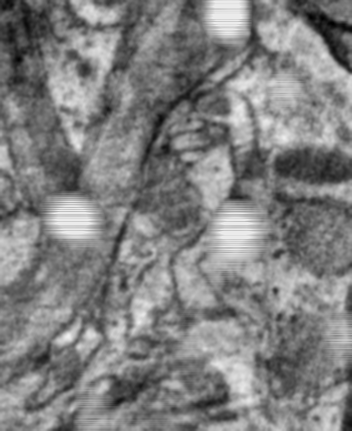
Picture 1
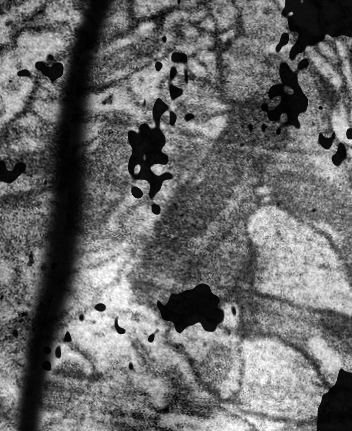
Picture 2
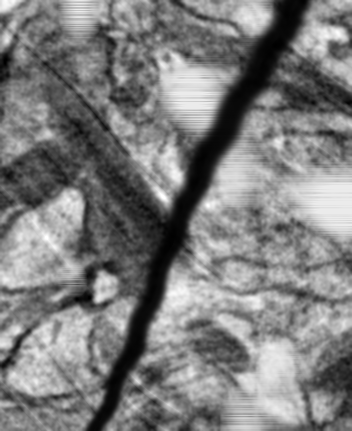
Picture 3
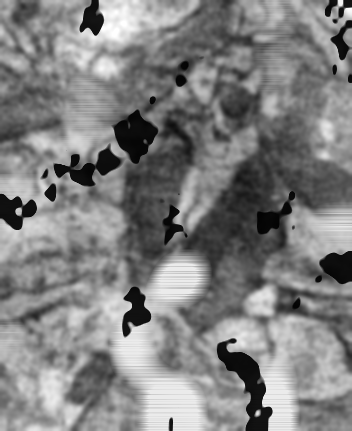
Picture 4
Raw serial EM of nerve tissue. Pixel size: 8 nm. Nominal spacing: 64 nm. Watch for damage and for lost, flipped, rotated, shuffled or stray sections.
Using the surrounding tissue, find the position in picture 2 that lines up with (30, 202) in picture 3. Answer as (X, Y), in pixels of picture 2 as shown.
(309, 223)

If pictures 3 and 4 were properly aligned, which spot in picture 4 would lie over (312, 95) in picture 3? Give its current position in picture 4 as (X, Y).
(0, 130)

